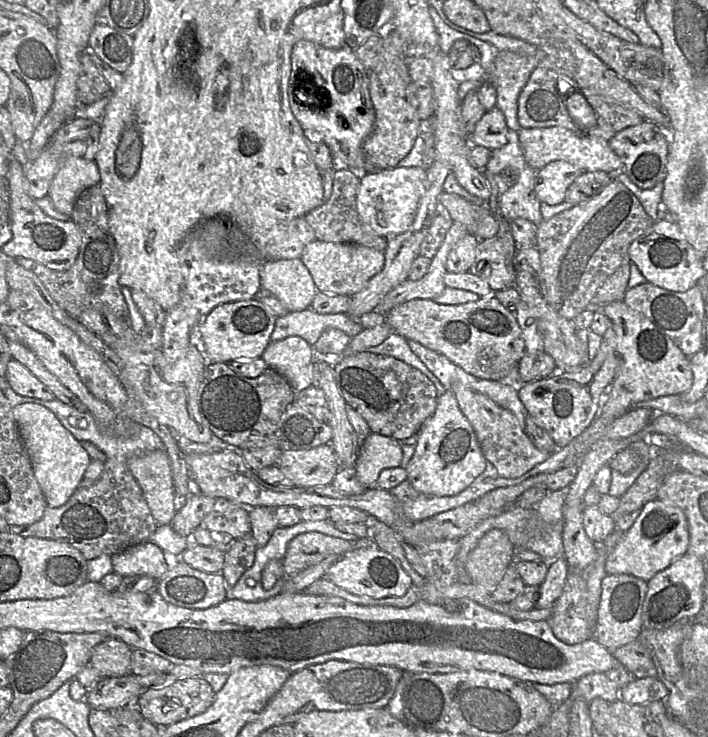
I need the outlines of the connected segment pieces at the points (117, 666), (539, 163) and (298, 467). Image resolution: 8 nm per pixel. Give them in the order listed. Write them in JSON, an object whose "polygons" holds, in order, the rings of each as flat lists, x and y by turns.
{"polygons":[[[107,637,96,645,89,664,103,677,123,676,131,672,132,648,122,640]],[[553,126,546,128,526,128,518,132,519,143,528,165,539,170,552,161,566,161,580,171,604,171,616,174,622,170,622,161,611,149,608,141,599,136,585,136,569,129]],[[330,443,307,450,283,450,277,466,298,487,329,485,339,470]]]}

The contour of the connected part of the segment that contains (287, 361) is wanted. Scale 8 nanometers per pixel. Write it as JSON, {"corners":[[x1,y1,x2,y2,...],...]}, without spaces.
{"corners":[[289,336,270,341,261,357,268,367,283,375,296,392,312,385,311,364,316,353,303,338]]}

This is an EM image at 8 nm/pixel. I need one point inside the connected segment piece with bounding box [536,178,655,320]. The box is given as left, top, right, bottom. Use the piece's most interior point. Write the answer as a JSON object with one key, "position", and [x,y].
{"position":[580,248]}

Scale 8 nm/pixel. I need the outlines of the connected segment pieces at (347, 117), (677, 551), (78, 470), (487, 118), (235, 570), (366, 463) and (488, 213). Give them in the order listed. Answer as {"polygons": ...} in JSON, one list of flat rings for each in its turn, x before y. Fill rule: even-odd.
{"polygons":[[[301,40,293,47,291,66,288,97,291,110,301,127,304,130,313,130,321,136,337,166,345,166,359,174,365,172,363,143,373,130,375,110,369,92,370,72,357,58,354,49,347,44,338,49,328,49],[301,67,306,67,302,71,306,73,301,76,300,100,294,94,294,85],[306,98,310,99,308,103,305,103]],[[656,498,644,505,633,526,624,533,617,546,609,551,606,572,613,575,629,574,648,582,686,554,689,541,689,527,683,511]],[[22,403,12,407,12,412,47,506,58,508,64,505,81,483,91,462,89,455,55,414,46,407,34,403]],[[494,107,486,111,476,123,470,135,471,145,497,150,505,143,508,130,503,113,498,107]],[[252,530,250,535,233,540,230,546,227,547,221,570,221,575,226,584,226,595,241,575,252,566,256,548,257,545,252,536]],[[371,432,360,445,355,463,357,478,366,489,376,487,380,472,400,467,401,460,402,449,399,441]],[[442,192,438,196,438,202,448,210,454,223,465,225,469,233,479,241,497,235,499,231,498,218,488,205,475,205,459,195,446,192]]]}

